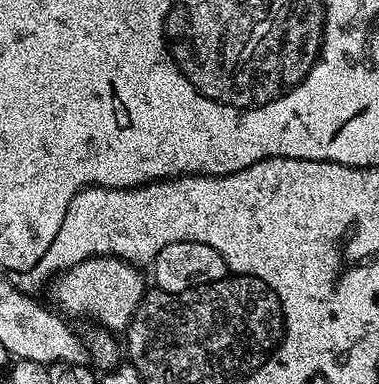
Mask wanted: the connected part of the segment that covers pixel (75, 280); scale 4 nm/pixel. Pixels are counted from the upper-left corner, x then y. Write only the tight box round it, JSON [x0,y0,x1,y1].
[53,257,147,331]

